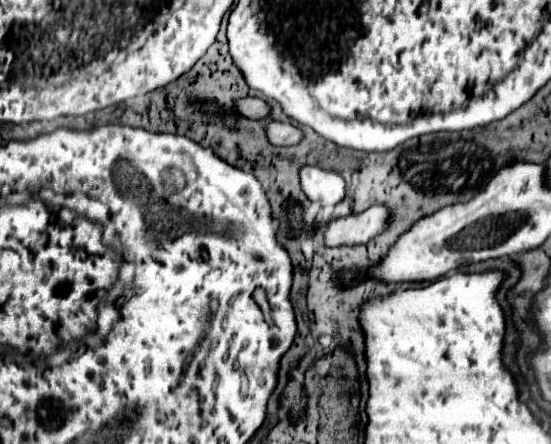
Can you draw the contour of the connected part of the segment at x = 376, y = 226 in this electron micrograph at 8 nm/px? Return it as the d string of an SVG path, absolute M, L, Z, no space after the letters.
M374 205L358 215L348 215L324 225L324 241L330 247L336 245L358 245L376 237L388 223L388 209L384 205Z

